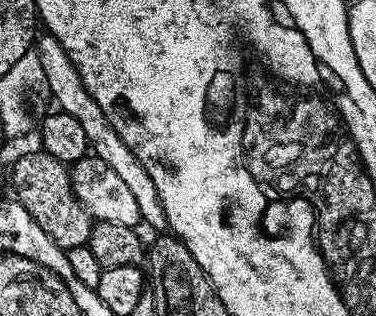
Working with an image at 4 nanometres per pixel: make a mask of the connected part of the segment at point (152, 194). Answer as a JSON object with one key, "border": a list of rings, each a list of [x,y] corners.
{"border":[[[51,35],[43,36],[35,38],[34,52],[42,63],[44,85],[46,89],[52,92],[52,97],[56,100],[55,108],[59,112],[74,115],[74,119],[78,119],[79,125],[86,131],[91,156],[102,159],[102,163],[106,163],[106,167],[111,167],[126,182],[126,187],[134,194],[134,199],[138,202],[141,222],[145,226],[148,224],[152,229],[160,229],[156,231],[167,230],[168,217],[165,215],[162,203],[158,199],[158,187],[154,187],[154,179],[150,179],[146,167],[142,167],[142,163],[126,147],[126,143],[122,143],[118,131],[114,131],[114,127],[106,119],[102,107],[98,107],[98,103],[90,95],[90,91],[82,83],[82,79],[70,59],[70,55],[62,47],[62,43],[58,43],[58,39]]]}

